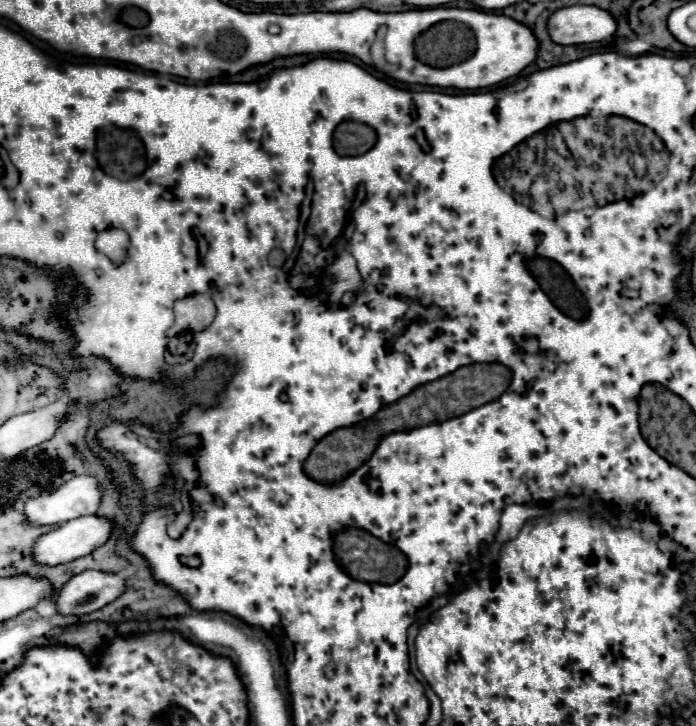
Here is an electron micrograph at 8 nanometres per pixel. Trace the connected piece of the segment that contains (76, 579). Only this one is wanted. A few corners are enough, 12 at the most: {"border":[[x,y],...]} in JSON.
{"border":[[86,570],[58,592],[60,614],[84,616],[126,592],[126,576]]}

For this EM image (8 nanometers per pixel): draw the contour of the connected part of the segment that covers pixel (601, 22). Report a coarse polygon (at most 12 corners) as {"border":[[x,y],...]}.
{"border":[[568,6],[548,20],[556,44],[614,36],[616,18],[598,6]]}

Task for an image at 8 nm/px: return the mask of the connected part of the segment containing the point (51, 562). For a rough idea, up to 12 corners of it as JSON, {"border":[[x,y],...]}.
{"border":[[80,516],[40,536],[34,558],[56,566],[106,544],[116,522]]}

